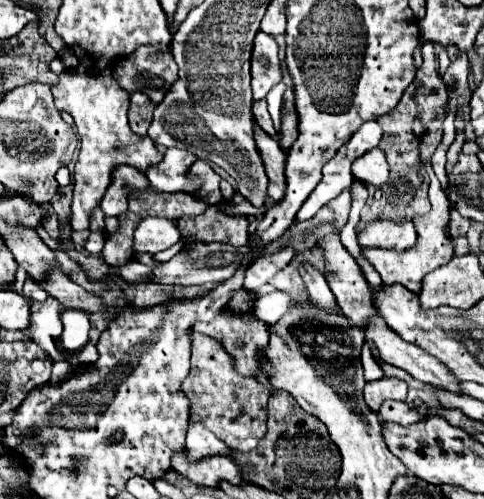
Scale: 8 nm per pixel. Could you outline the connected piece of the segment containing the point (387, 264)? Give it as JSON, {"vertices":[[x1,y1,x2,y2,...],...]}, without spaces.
{"vertices":[[425,162,425,168,429,172,431,184,429,184,429,198,431,198,431,212,423,214,423,216,413,216,413,224,417,230,417,242,413,248,397,252,397,250,385,250,385,248,363,248,361,246,361,254,367,258,367,262,379,272,379,276,383,278,383,284,401,284,407,290,411,290,413,294,421,292,421,280,427,272,447,264,453,258,453,242,445,230,447,226,447,216,449,216,449,200,445,196,445,192,441,190,441,184,431,168,431,162]]}

